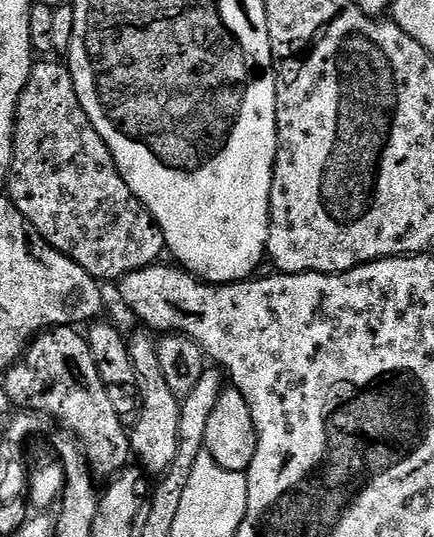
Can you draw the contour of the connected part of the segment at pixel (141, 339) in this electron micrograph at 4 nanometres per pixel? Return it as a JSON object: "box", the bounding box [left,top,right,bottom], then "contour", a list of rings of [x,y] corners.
{"box":[127,329,182,477],"contour":[[[138,329],[133,336],[129,336],[127,347],[128,353],[132,359],[132,369],[136,380],[137,390],[142,390],[142,408],[138,411],[138,420],[135,421],[134,427],[129,428],[130,450],[136,456],[143,472],[149,473],[154,477],[162,476],[176,459],[176,449],[180,449],[180,417],[182,416],[182,405],[179,396],[168,389],[168,381],[164,381],[164,373],[160,373],[160,357],[158,356],[158,345],[155,336],[149,330]]]}

